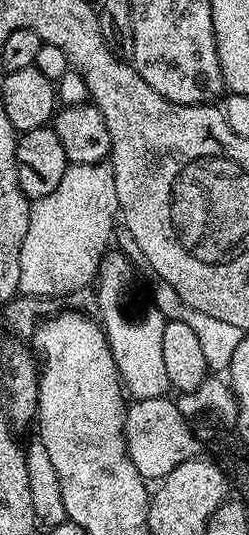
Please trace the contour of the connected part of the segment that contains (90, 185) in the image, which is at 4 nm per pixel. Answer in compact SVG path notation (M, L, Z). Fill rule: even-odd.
M98 162L89 165L68 165L57 188L47 196L31 202L29 232L21 244L21 272L24 276L39 274L38 295L44 298L61 296L85 287L100 271L104 255L109 249L113 224L117 222L119 201L117 200L116 178L110 163Z

